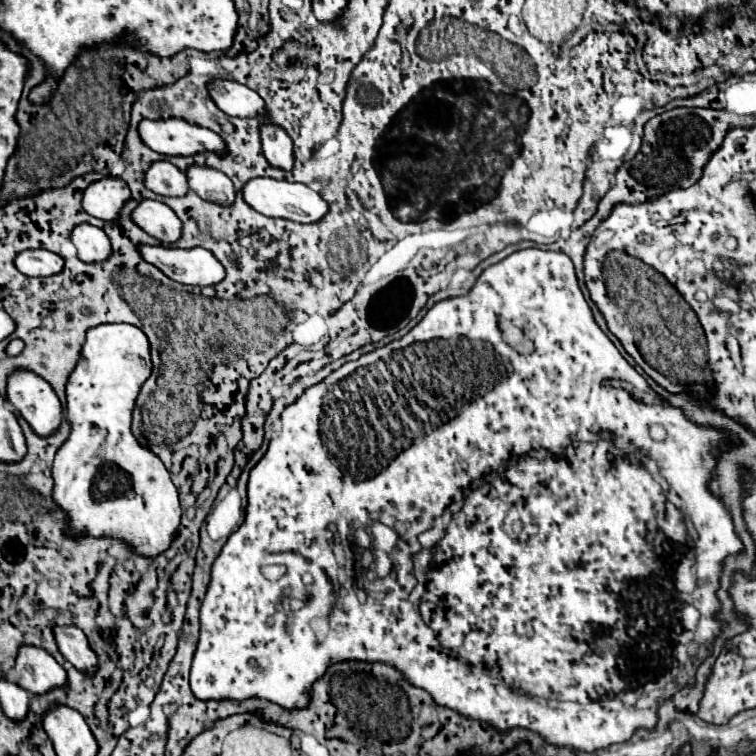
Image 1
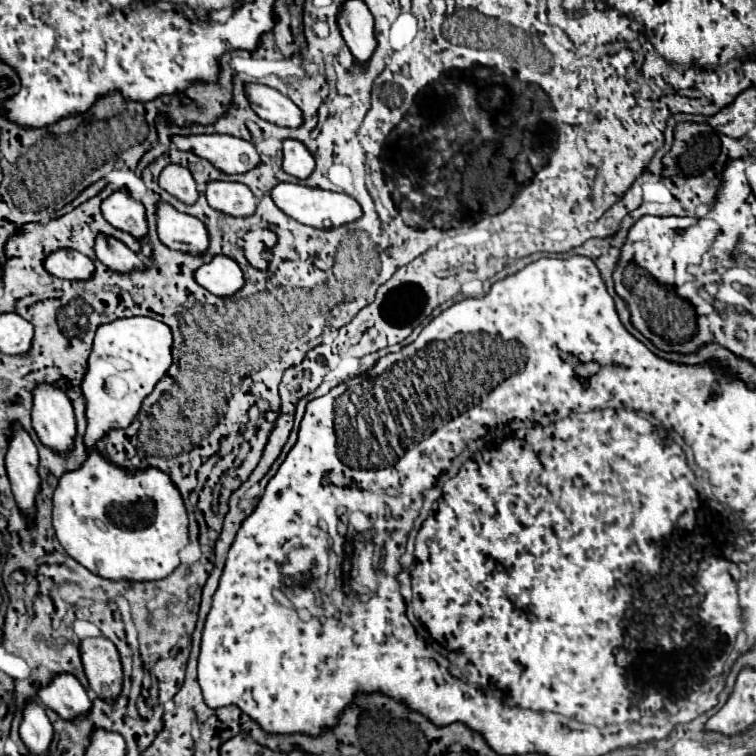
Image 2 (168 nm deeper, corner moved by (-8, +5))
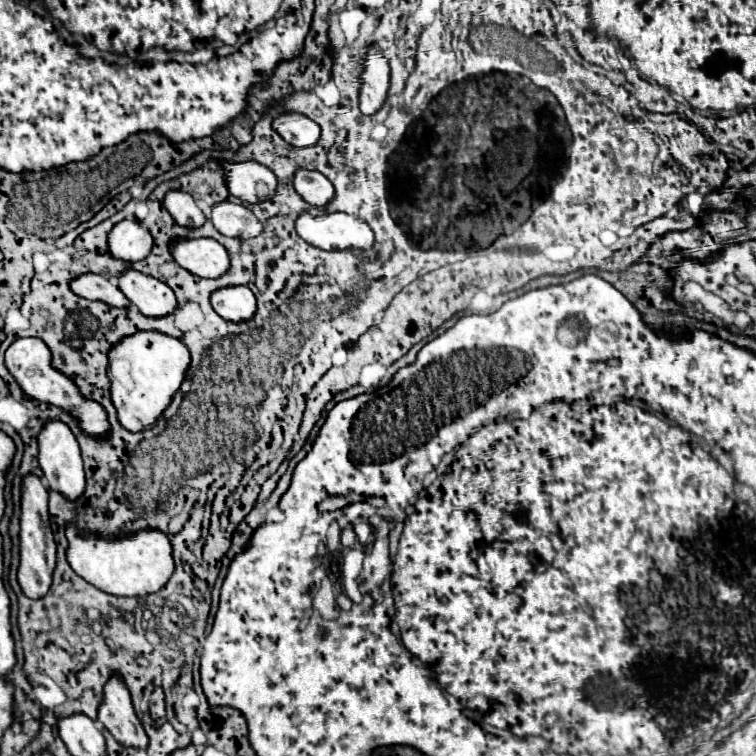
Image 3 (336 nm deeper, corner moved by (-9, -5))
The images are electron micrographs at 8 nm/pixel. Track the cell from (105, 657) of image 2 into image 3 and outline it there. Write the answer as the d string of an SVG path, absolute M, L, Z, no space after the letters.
M112 676L104 688L104 702L98 710L100 724L118 740L124 748L148 748L148 736L138 720L130 692L118 676Z

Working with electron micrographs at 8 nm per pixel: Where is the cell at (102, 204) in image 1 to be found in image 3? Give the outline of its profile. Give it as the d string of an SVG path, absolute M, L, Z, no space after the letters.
M122 220L108 236L110 256L124 262L144 260L152 250L152 236L136 220Z

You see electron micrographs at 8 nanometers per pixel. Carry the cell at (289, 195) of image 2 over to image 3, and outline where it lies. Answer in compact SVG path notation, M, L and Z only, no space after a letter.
M344 212L324 216L300 214L296 232L302 240L320 250L368 250L374 244L372 228L364 220Z

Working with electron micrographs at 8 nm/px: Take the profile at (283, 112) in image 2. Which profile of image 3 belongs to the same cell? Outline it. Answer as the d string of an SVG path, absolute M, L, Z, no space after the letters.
M284 112L282 116L278 116L274 120L274 130L296 148L316 146L320 140L320 126L296 112Z

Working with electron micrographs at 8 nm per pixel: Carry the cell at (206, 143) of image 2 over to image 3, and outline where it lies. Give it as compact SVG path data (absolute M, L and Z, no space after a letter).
M258 162L228 164L228 190L248 204L258 204L276 194L278 180L274 172Z

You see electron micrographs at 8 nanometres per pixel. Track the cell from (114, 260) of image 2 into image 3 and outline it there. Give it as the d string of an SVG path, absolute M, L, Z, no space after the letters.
M124 272L118 278L118 286L126 294L126 298L148 318L162 318L176 312L178 308L178 300L172 288L162 280L144 276L142 272Z

